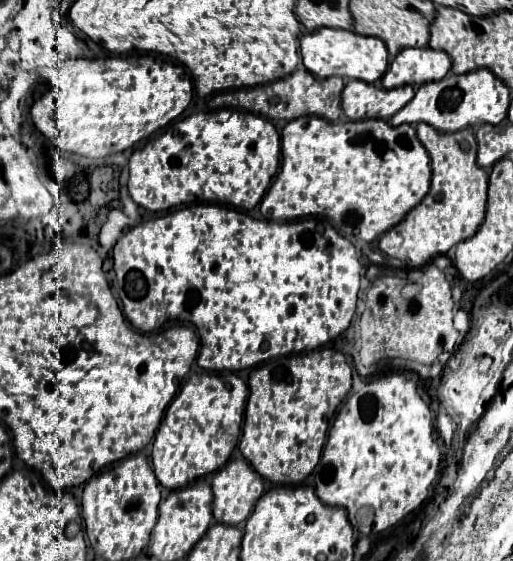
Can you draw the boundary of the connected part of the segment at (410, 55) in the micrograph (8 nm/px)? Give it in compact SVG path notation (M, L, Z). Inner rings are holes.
M402 48L400 54L390 62L386 74L382 76L384 88L398 86L420 86L424 82L434 82L446 76L450 70L450 56L442 50L432 48Z

